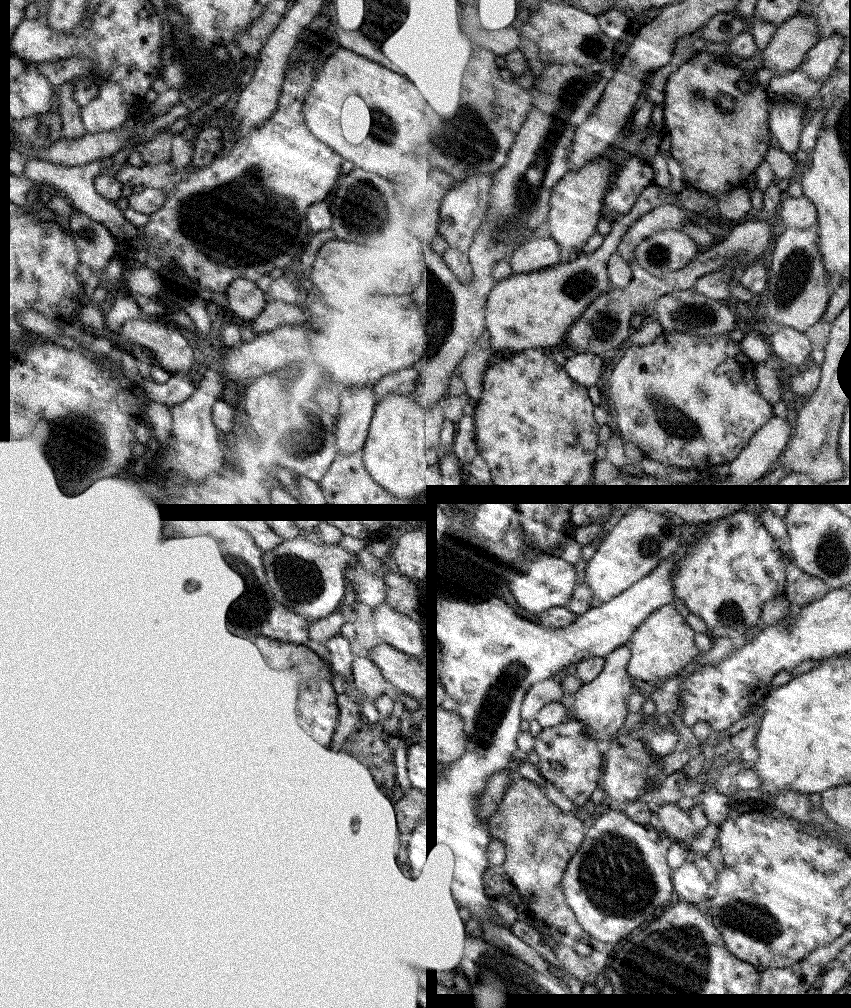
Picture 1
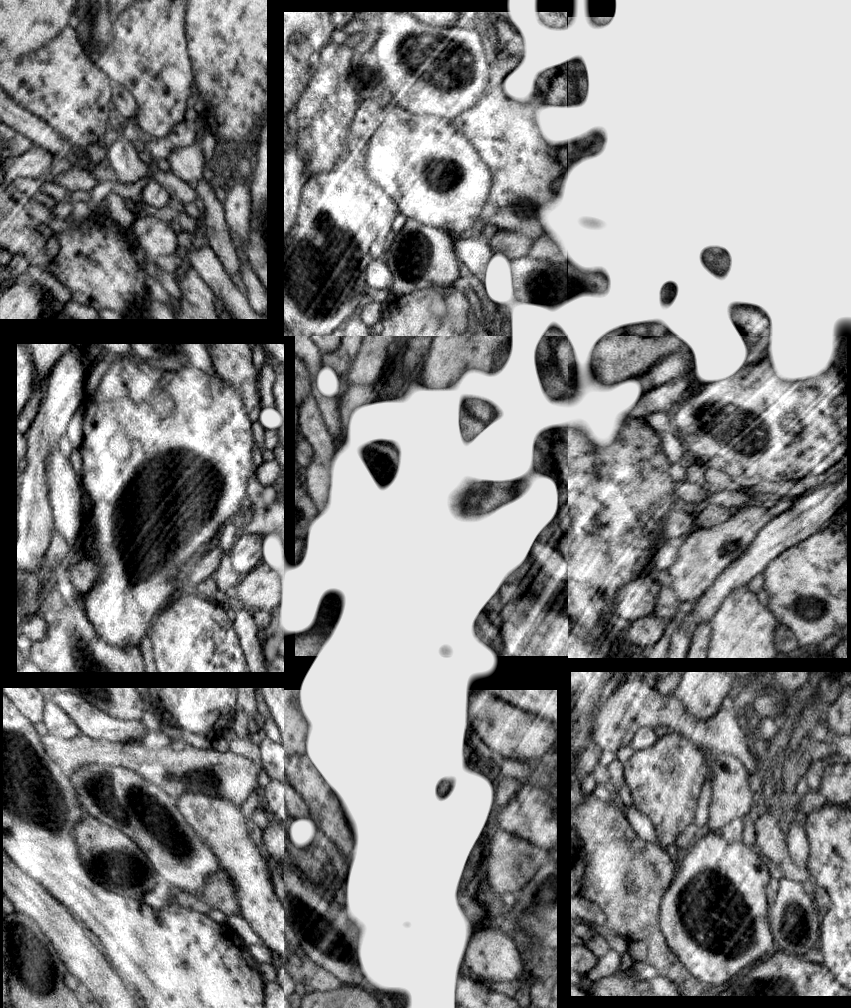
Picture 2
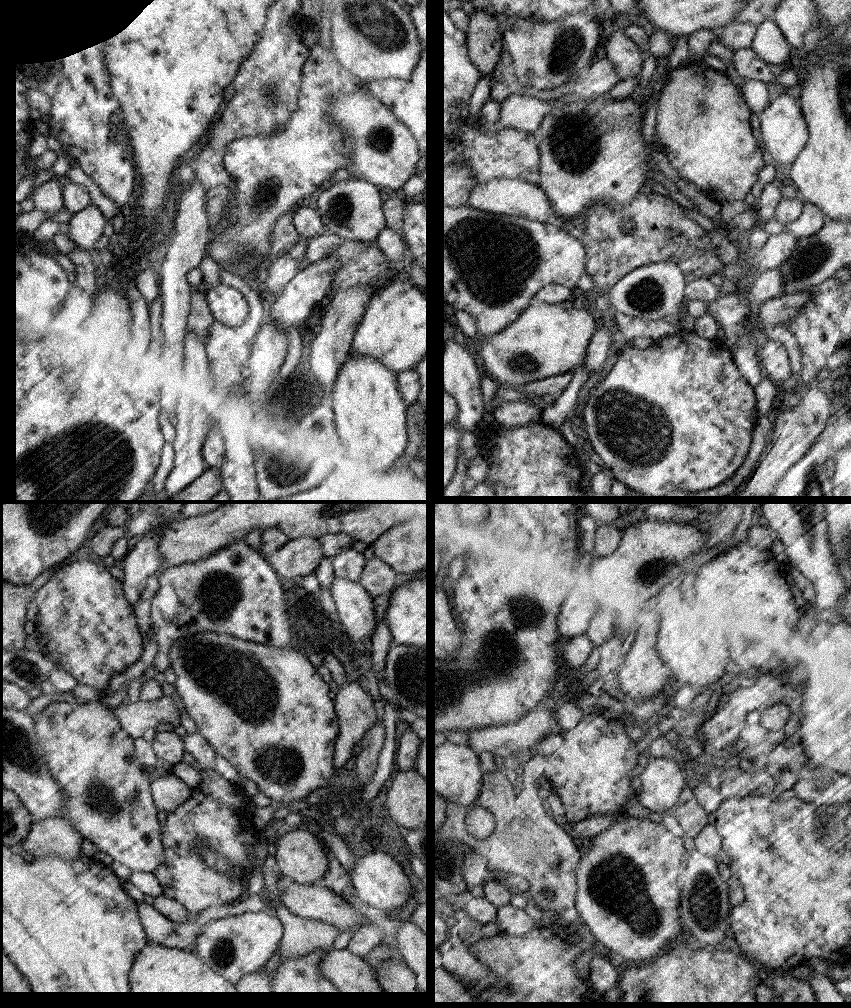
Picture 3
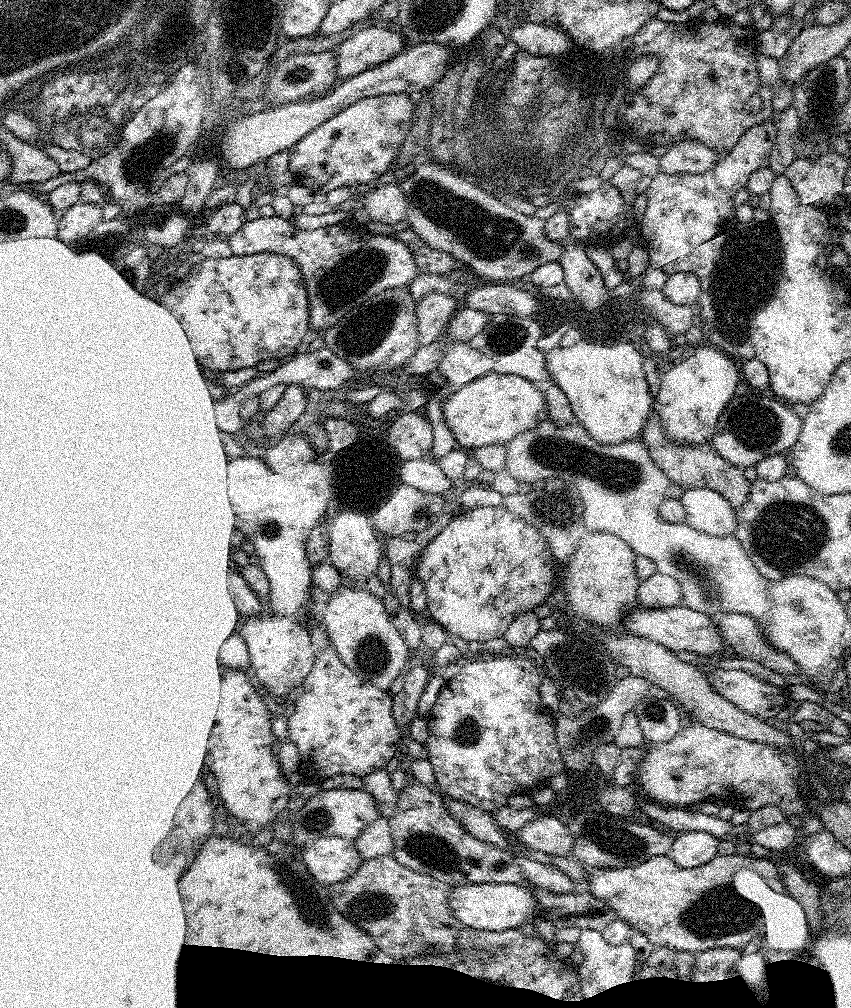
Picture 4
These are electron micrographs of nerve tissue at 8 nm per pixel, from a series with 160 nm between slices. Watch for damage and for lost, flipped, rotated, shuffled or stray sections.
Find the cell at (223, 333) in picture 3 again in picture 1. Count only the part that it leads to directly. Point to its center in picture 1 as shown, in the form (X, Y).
(278, 314)

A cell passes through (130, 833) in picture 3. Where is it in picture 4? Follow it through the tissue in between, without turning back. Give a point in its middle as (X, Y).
(81, 218)

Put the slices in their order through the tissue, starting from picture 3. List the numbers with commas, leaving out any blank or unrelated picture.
3, 2, 1, 4

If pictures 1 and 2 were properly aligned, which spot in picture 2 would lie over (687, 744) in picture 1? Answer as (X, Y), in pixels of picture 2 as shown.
(771, 746)

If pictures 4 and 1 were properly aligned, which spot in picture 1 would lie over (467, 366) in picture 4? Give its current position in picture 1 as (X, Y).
(337, 463)

